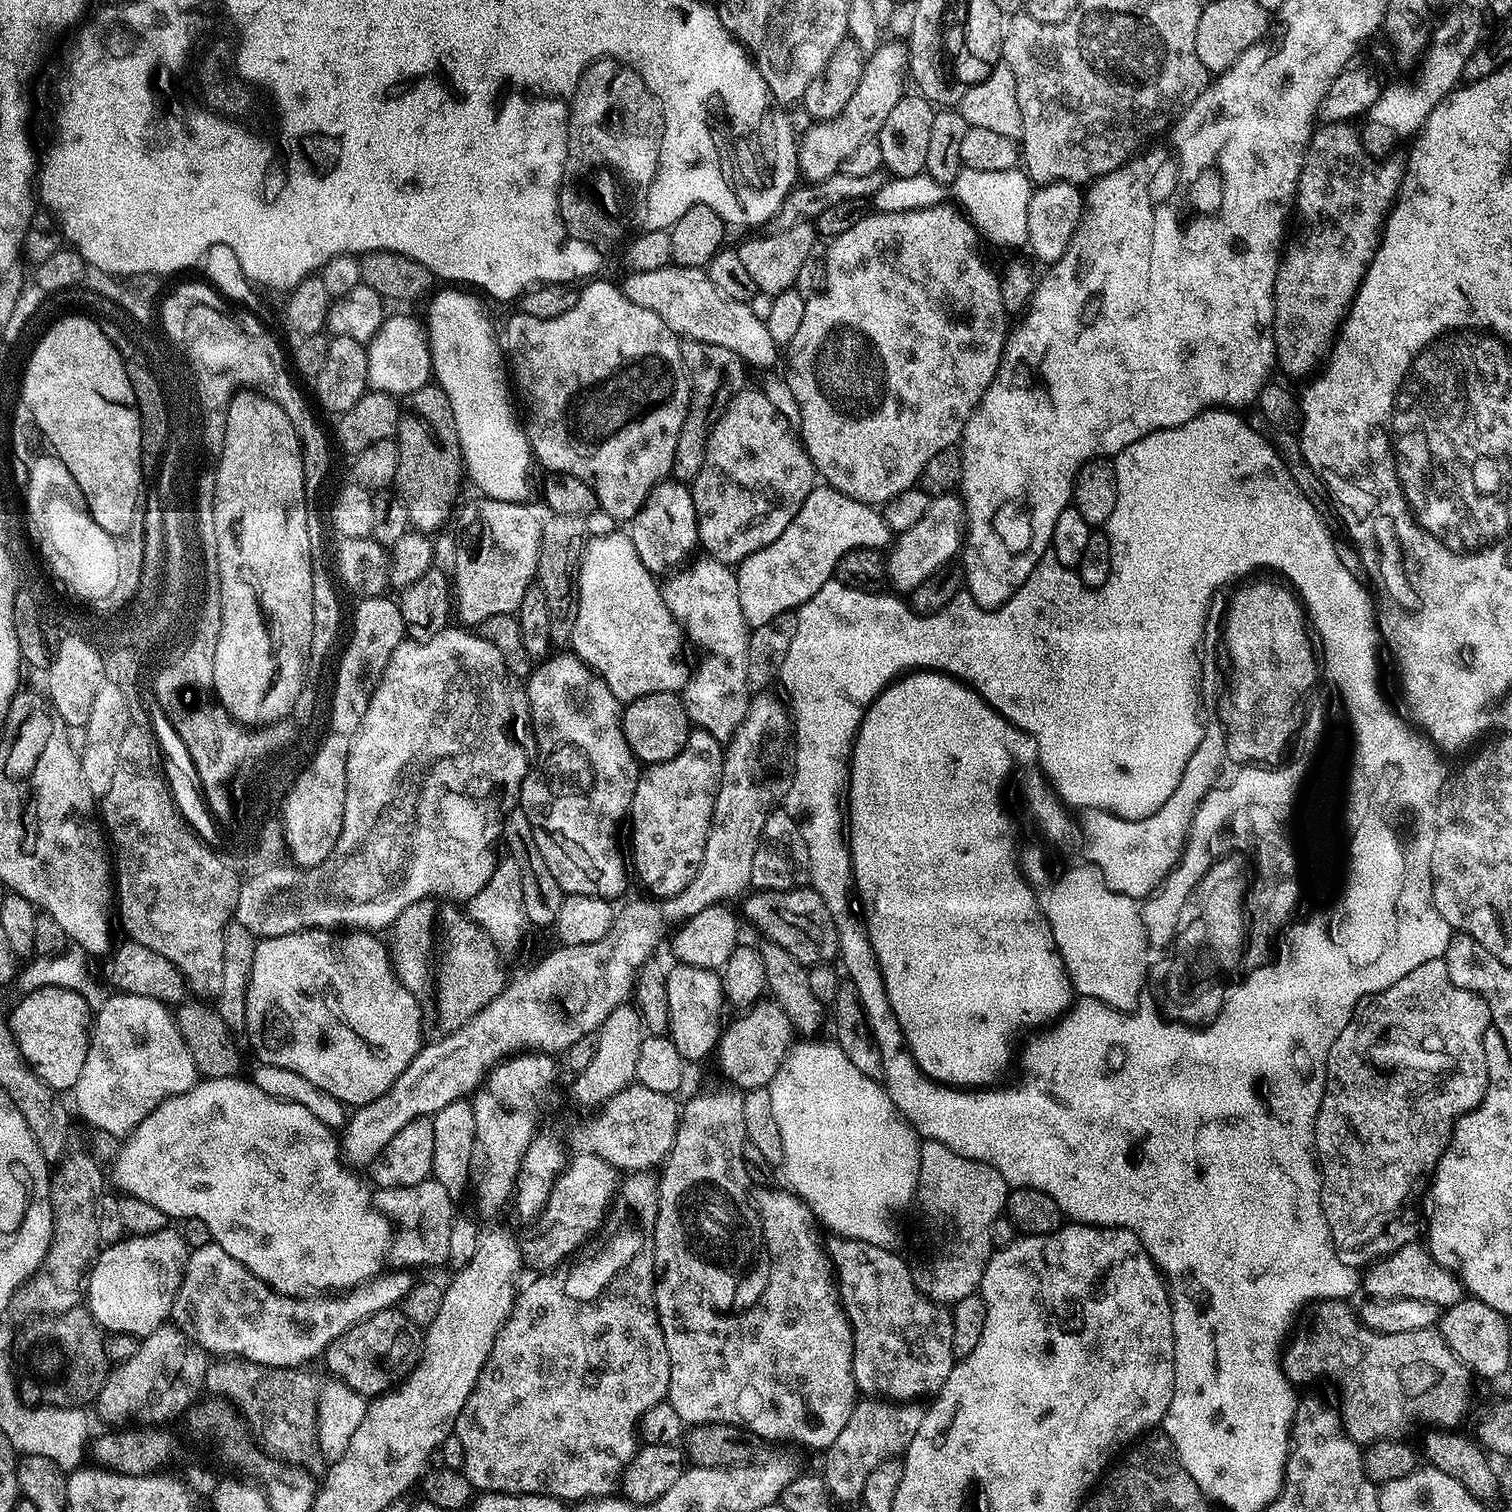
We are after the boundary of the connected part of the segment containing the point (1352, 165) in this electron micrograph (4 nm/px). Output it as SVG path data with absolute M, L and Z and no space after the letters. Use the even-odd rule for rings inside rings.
M1337 122L1335 124L1324 124L1313 131L1312 143L1308 146L1308 155L1304 158L1304 169L1300 172L1300 181L1296 187L1296 202L1294 205L1294 228L1296 224L1296 233L1293 236L1291 233L1286 247L1283 249L1280 268L1276 271L1276 281L1274 282L1276 362L1279 371L1284 371L1288 376L1309 375L1308 377L1311 377L1327 361L1332 345L1336 343L1340 325L1344 317L1348 315L1349 308L1352 307L1352 299L1356 297L1356 291L1359 290L1360 283L1364 281L1364 276L1368 272L1368 267L1372 264L1374 254L1380 249L1380 237L1383 233L1388 213L1392 211L1400 194L1400 186L1404 182L1405 165L1401 161L1399 164L1396 160L1388 160L1385 164L1379 164L1378 161L1372 160L1371 154L1364 149L1364 144L1360 141L1359 134L1352 127L1351 123Z

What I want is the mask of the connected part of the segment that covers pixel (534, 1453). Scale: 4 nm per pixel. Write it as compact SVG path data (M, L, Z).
M624 1228L597 1256L592 1256L589 1260L579 1260L572 1262L577 1264L569 1263L551 1272L537 1275L537 1280L530 1281L525 1288L523 1285L517 1291L516 1301L512 1303L512 1312L498 1330L494 1346L478 1374L478 1382L470 1398L466 1398L466 1406L462 1406L454 1432L460 1437L466 1450L462 1471L473 1489L480 1492L554 1496L565 1502L613 1495L621 1483L625 1468L636 1457L642 1414L646 1414L650 1406L665 1403L670 1382L670 1358L656 1313L656 1263L651 1235L645 1229L643 1232L640 1228Z

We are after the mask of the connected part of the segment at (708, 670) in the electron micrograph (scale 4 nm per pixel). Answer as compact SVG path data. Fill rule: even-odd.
M707 554L701 557L701 560L693 559L671 575L662 591L664 604L679 622L687 643L705 652L705 656L694 664L689 682L682 689L684 709L689 721L695 727L714 734L714 738L721 742L728 742L748 714L750 629L746 618L742 618L742 602L738 602L737 573L721 560L713 560Z

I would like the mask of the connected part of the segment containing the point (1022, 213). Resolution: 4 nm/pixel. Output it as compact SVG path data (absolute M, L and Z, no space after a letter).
M1019 167L1010 170L974 170L964 168L950 186L956 195L955 203L975 222L985 237L990 236L1000 244L1016 248L1027 245L1030 234L1030 204L1034 181L1027 171Z

